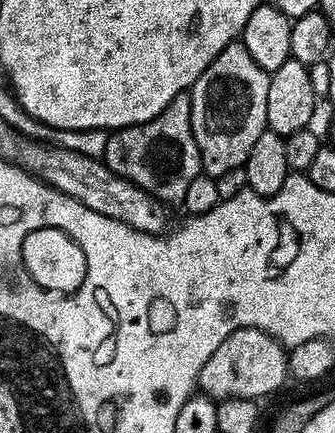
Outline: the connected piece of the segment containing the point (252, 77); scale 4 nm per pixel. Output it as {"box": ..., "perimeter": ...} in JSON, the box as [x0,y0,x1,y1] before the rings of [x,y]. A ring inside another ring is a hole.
{"box":[188,40,270,178],"perimeter":[[[235,40],[204,68],[188,93],[192,108],[192,132],[200,152],[202,170],[213,178],[219,178],[232,168],[245,166],[248,152],[254,150],[256,140],[267,133],[268,84],[270,74],[252,60],[241,40]]]}

